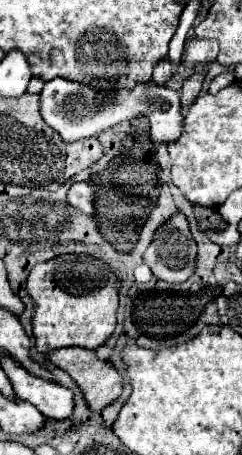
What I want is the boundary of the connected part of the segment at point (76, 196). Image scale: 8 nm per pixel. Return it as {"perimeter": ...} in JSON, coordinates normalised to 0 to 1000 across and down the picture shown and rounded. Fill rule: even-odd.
{"perimeter":[[[351,400],[298,404],[277,429],[281,446],[364,475],[388,475],[380,435],[388,435],[388,413]]]}

